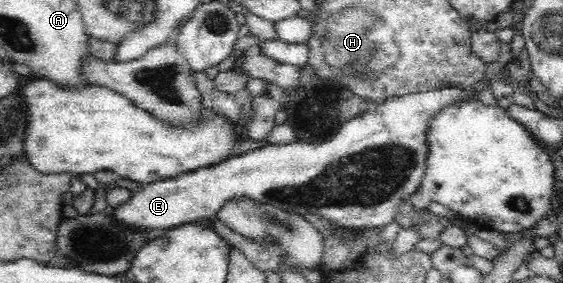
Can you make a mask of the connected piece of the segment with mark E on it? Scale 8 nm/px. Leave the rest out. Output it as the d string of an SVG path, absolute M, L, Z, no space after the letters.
M444 87L442 89L432 89L426 92L418 93L407 93L398 97L388 98L386 101L380 102L378 105L374 105L370 110L364 113L357 114L356 117L349 118L340 127L337 128L337 132L333 134L330 140L322 141L322 143L300 143L300 140L294 140L294 143L288 144L267 144L261 148L257 148L256 151L247 151L239 156L232 156L226 161L220 162L215 166L208 166L203 168L195 169L191 172L186 172L178 175L174 179L155 181L154 183L145 184L140 188L131 191L131 201L128 204L122 205L121 207L114 208L114 218L117 222L124 222L126 225L135 225L143 227L144 229L156 230L169 230L175 228L178 225L187 224L190 222L198 222L204 218L215 218L218 210L225 205L226 202L232 201L233 199L244 198L254 199L255 201L268 202L271 205L278 206L281 210L288 210L292 213L297 213L305 216L314 216L316 219L331 222L332 224L338 225L344 229L364 229L372 227L382 227L383 225L389 224L393 221L396 210L406 203L412 197L413 193L420 187L422 178L425 174L426 160L425 157L428 153L428 148L425 143L425 131L428 127L429 118L436 114L438 110L442 110L444 106L449 103L460 99L477 99L478 92L468 91L467 89L456 89Z

